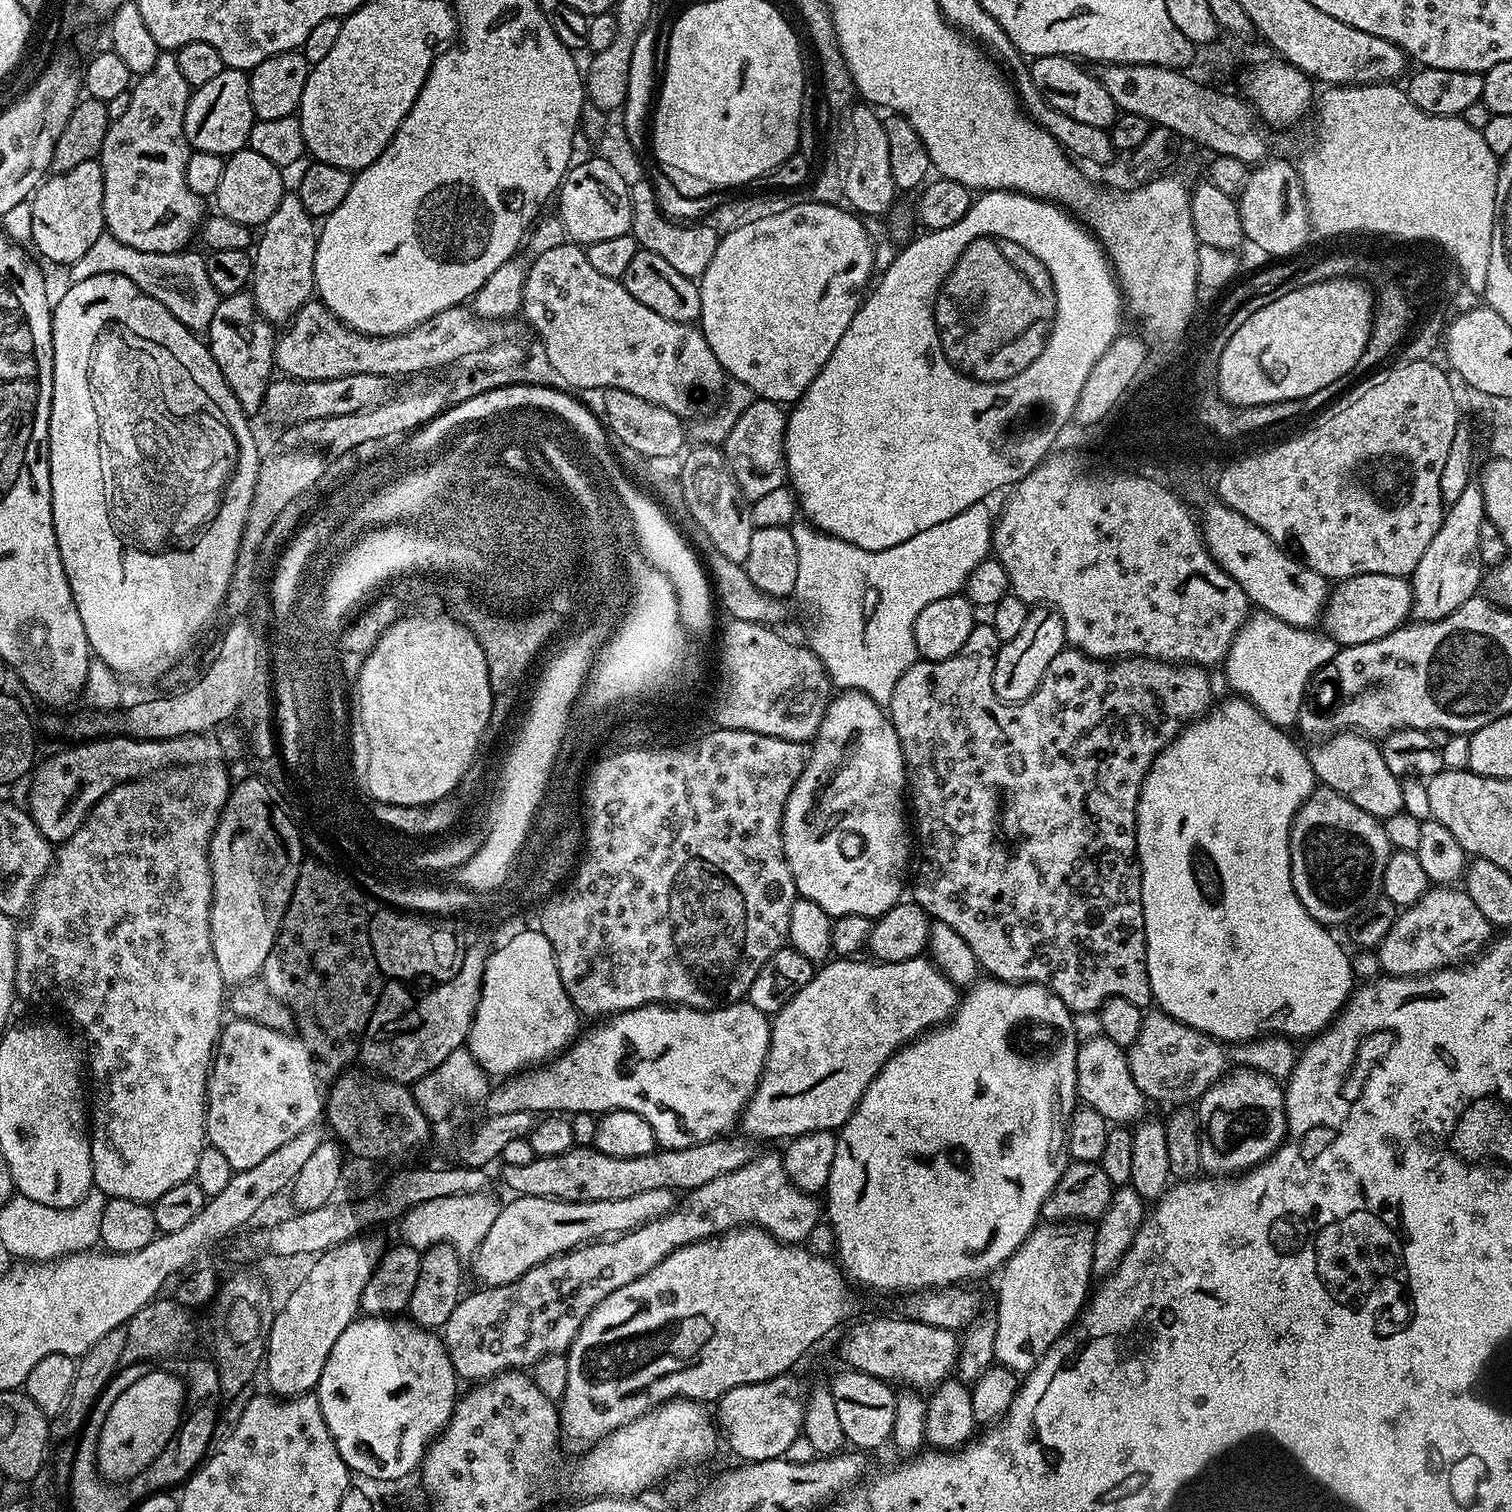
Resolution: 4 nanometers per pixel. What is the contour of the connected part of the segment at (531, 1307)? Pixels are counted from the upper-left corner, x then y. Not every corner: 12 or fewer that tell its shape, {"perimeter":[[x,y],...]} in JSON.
{"perimeter":[[779,1155],[691,1189],[688,1204],[585,1244],[442,1329],[483,1382],[567,1353],[588,1315],[682,1246],[764,1228],[800,1246],[821,1201]]}

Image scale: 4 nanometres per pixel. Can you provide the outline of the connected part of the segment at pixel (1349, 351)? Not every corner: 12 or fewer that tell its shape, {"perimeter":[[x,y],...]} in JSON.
{"perimeter":[[1303,284],[1231,335],[1218,396],[1307,401],[1363,361],[1373,289]]}

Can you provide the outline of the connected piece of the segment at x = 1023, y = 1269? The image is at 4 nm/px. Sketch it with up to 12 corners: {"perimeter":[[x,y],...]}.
{"perimeter":[[1041,1222],[999,1269],[994,1361],[1017,1374],[1073,1327],[1093,1229]]}

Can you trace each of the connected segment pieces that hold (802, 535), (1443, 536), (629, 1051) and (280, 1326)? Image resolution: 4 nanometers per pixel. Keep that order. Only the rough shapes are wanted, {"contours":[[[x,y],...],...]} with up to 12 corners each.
{"contours":[[[987,503],[862,550],[807,522],[795,599],[840,690],[886,706],[914,622],[992,552]],[[1483,490],[1447,505],[1412,571],[1412,616],[1441,620],[1482,588]],[[647,1004],[486,1097],[536,1084],[628,1103],[660,1148],[736,1128],[756,1092],[769,1017]],[[347,1240],[274,1313],[269,1389],[309,1395],[386,1248]]]}

